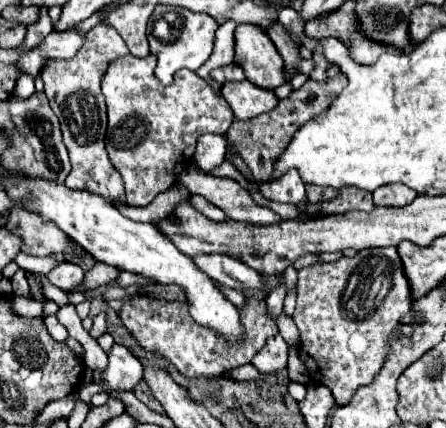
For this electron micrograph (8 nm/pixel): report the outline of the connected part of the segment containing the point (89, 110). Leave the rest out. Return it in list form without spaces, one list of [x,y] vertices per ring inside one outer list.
[[[98,24],[90,32],[86,32],[84,46],[74,58],[52,60],[40,72],[40,78],[44,80],[44,94],[48,96],[50,108],[60,118],[64,144],[70,152],[72,172],[66,178],[66,186],[72,190],[96,192],[106,200],[122,200],[122,202],[124,202],[124,184],[120,180],[120,172],[112,168],[104,146],[106,104],[100,90],[100,82],[106,72],[106,66],[124,54],[128,54],[128,48],[124,40],[114,32],[114,28],[108,24]]]

